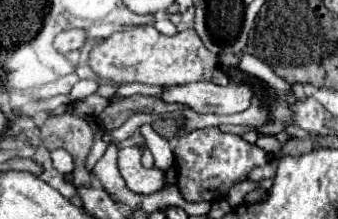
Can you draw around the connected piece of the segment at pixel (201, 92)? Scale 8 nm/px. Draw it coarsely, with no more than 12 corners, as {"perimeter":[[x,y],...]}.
{"perimeter":[[189,83],[165,87],[163,101],[197,113],[249,109],[249,85]]}

